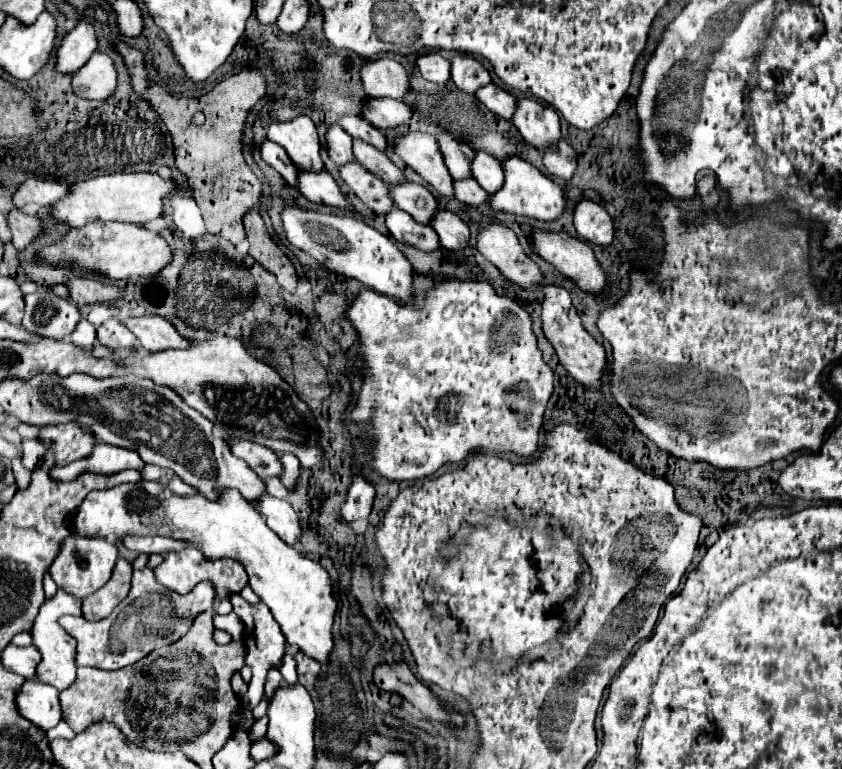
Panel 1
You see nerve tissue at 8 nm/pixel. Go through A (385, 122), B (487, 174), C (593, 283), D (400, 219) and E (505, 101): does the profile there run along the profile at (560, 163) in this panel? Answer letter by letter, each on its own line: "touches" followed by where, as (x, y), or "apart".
A: apart
B: apart
C: apart
D: apart
E: apart

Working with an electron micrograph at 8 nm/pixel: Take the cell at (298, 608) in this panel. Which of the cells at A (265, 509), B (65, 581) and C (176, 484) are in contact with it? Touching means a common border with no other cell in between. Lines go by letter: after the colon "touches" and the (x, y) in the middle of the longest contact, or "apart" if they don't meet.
A: touches (270, 527)
B: touches (92, 537)
C: touches (181, 494)

